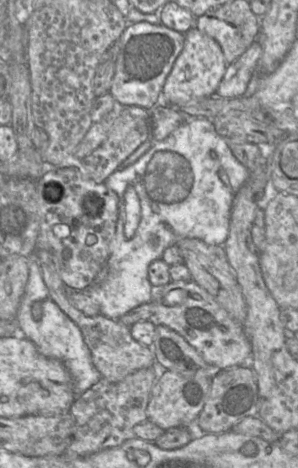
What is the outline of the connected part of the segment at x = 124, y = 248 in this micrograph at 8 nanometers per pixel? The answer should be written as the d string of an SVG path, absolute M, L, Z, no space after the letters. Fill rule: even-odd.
M195 117L186 120L178 128L176 128L168 137L162 141L154 141L152 147L142 155L137 161L131 165L116 170L104 181L107 188L113 190L119 199L118 205L118 216L116 223L116 231L113 239L110 242L109 255L106 261L107 276L99 284L92 284L89 288L85 290L87 294L99 305L100 314L108 318L118 320L121 316L132 310L133 308L151 301L151 288L152 284L148 279L148 267L149 265L157 259L161 259L164 250L172 245L175 245L179 240L184 238L196 238L204 241L207 244L223 245L228 238L229 234L229 224L230 224L230 214L232 208L232 202L239 191L239 189L245 184L249 177L249 171L235 158L232 154L230 147L226 144L225 140L215 131L215 127L212 120ZM128 186L134 187L140 201L141 206L141 218L135 234L132 238L126 238L124 233L125 226L125 191Z

